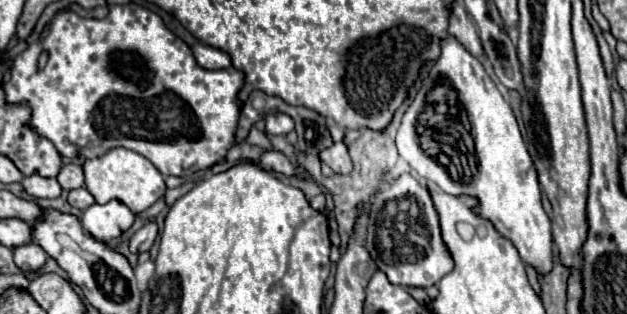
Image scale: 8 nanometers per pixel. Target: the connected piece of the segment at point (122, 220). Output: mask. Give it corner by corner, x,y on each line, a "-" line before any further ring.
110,200
106,204
92,204
82,216
82,226
98,240
120,238
134,222
134,212
126,208
120,200

